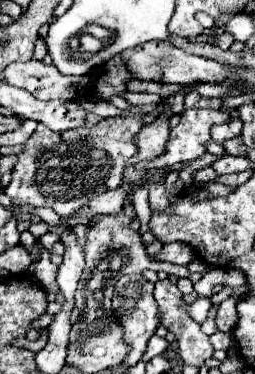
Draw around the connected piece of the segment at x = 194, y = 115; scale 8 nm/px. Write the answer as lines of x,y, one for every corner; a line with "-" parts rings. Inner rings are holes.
185,109
177,127
171,129
167,149
163,155
155,157
153,161
139,161
135,163
137,171
147,169
169,169
175,163
191,161
205,153
205,143
211,139
209,129
215,123
229,121
227,113
213,111
213,109

